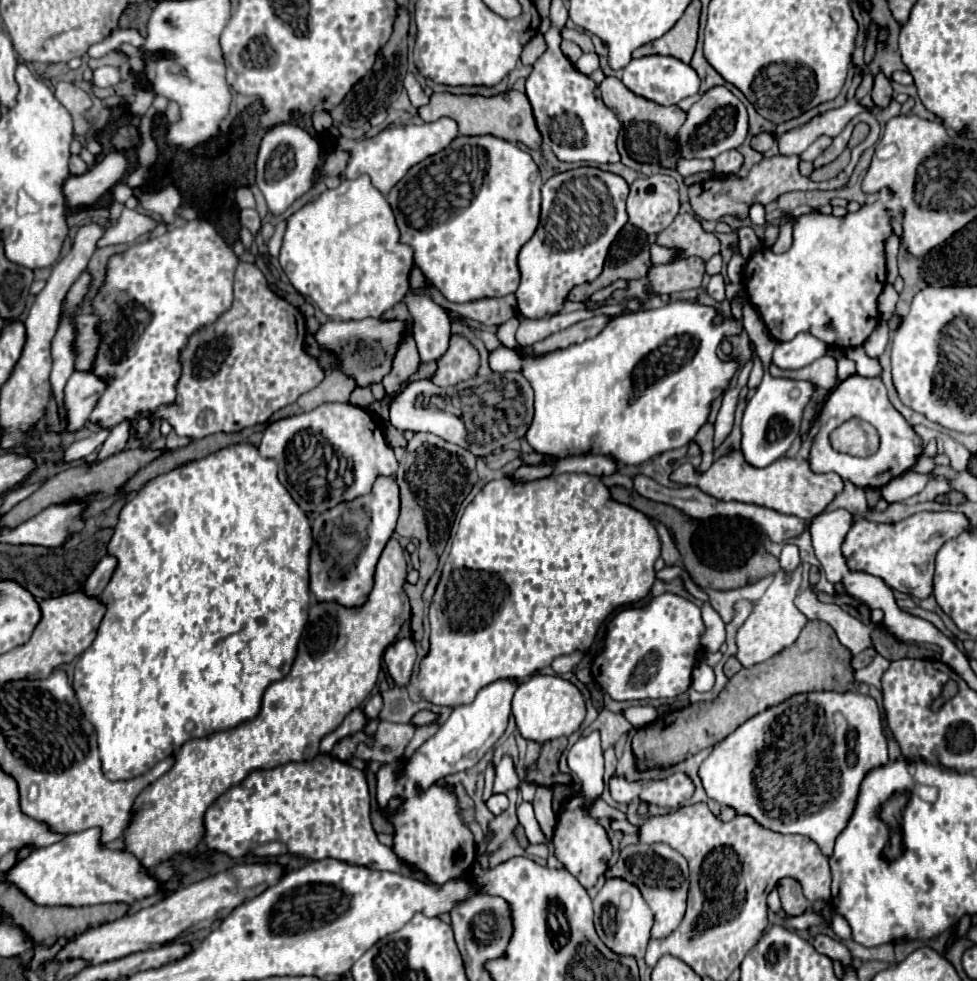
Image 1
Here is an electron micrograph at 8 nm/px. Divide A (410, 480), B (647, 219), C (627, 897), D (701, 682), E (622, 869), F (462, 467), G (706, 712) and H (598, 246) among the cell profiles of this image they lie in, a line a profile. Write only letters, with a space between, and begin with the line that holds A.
A F
B
C
D
E
G
H

